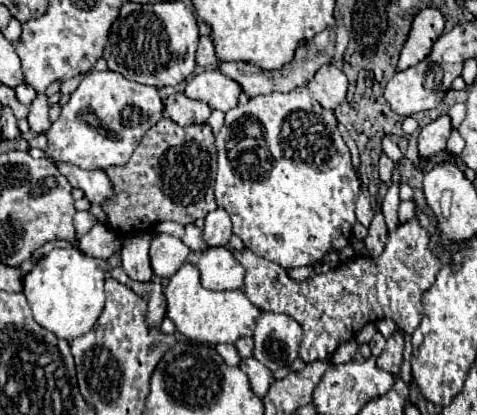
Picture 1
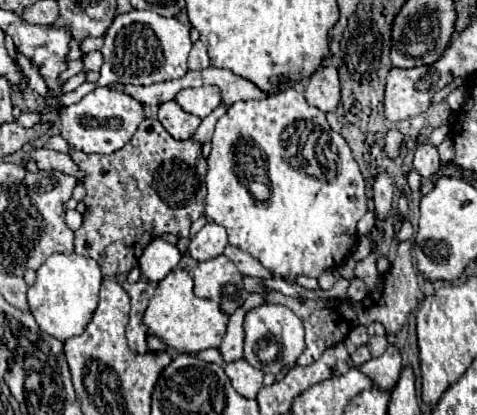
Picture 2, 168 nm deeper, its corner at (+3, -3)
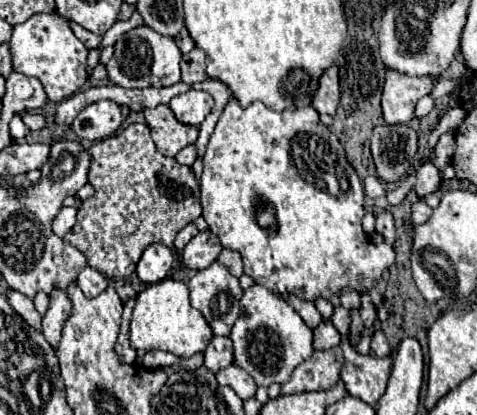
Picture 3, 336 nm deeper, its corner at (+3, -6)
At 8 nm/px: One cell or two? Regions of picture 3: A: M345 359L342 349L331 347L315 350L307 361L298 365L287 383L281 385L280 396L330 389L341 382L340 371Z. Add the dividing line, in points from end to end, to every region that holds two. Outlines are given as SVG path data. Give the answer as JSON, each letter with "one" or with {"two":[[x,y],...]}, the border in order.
{"A":"one"}

